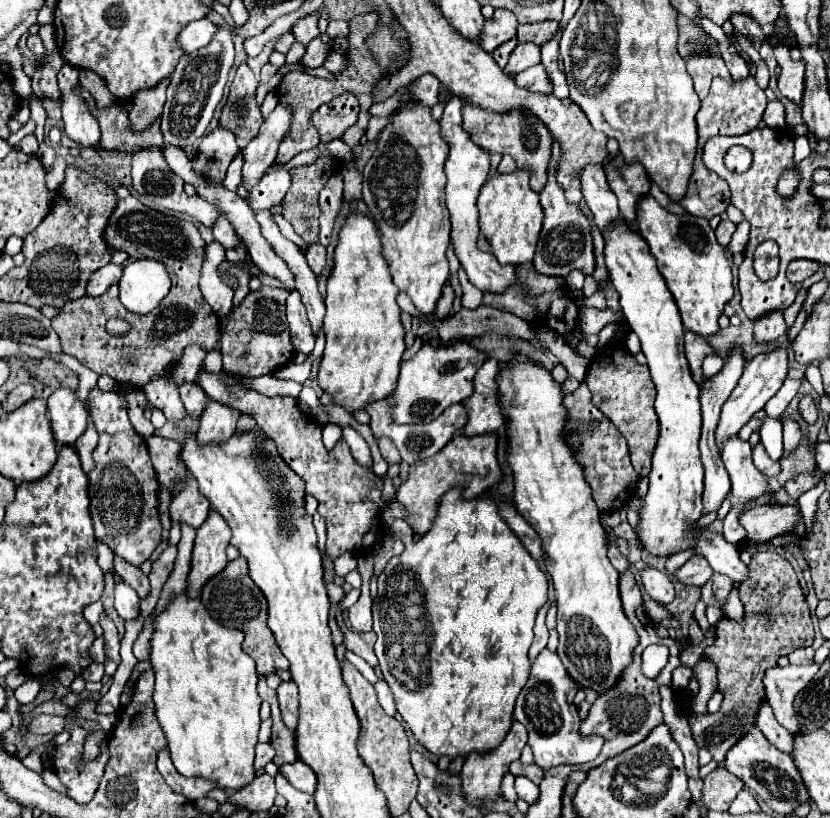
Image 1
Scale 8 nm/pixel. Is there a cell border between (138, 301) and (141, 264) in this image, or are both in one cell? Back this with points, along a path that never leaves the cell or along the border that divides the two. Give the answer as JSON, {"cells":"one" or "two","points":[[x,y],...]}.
{"cells":"one","points":[[141,283]]}

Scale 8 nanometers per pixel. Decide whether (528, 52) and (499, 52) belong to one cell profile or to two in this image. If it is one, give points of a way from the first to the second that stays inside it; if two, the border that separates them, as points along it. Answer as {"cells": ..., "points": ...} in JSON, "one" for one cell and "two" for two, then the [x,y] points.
{"cells":"two","points":[[503,68],[507,65],[508,59],[510,58],[512,51],[514,51],[516,45],[519,42]]}

